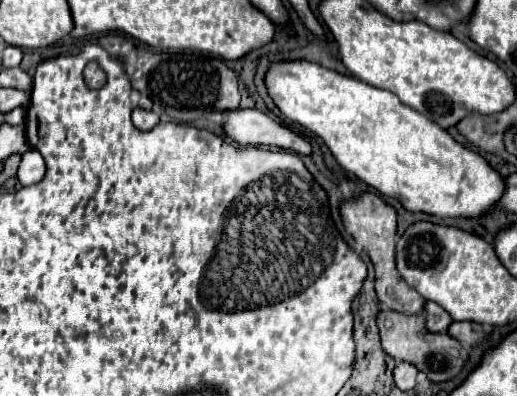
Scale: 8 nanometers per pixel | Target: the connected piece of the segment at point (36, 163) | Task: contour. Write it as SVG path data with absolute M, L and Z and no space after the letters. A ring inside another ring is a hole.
M23 157L19 171L17 171L17 177L19 177L19 183L23 187L27 187L27 185L39 183L43 179L43 173L45 173L43 157Z

